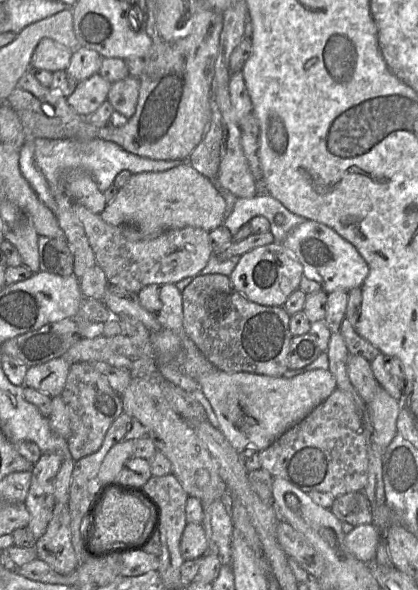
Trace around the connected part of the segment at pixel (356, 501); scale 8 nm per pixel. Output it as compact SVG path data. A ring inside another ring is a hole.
M364 491L335 497L330 510L340 521L354 526L372 524L373 521L371 504Z

